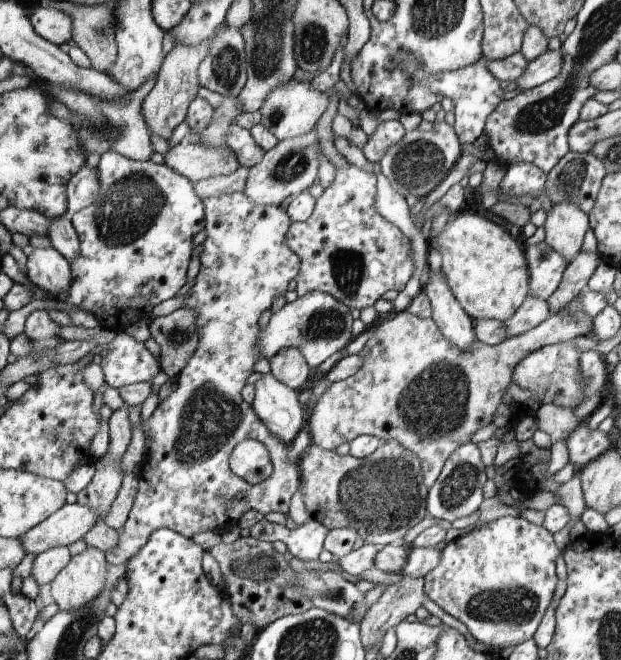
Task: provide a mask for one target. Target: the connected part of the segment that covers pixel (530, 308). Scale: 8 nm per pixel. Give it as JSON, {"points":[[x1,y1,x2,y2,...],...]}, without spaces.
{"points":[[530,296,530,298,526,298,525,304,512,317,503,321,506,330,508,330,506,334,510,338,520,336,520,334,524,334,544,322,550,315,549,304,544,298]]}

